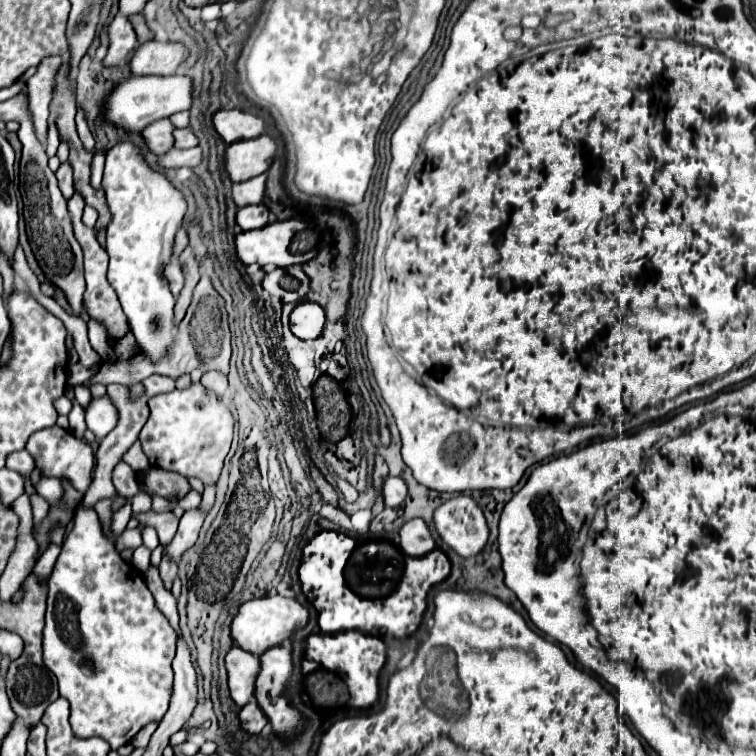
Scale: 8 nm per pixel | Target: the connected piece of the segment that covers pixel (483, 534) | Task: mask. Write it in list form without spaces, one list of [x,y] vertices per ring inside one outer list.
[[[454,496],[434,510],[434,528],[462,558],[476,556],[488,542],[488,526],[480,506],[470,496]]]

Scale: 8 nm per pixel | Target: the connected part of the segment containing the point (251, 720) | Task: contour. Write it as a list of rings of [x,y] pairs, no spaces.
[[[250,700],[238,714],[242,730],[248,734],[258,734],[264,726],[266,726],[266,716],[260,710],[260,706],[256,706],[256,700]]]

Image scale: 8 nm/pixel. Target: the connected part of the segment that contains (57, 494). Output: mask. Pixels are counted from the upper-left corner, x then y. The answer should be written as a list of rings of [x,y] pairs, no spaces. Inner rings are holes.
[[[40,476],[40,480],[34,484],[34,490],[36,494],[40,494],[42,498],[46,498],[50,504],[56,504],[60,502],[62,498],[62,490],[60,490],[60,482],[52,476]]]

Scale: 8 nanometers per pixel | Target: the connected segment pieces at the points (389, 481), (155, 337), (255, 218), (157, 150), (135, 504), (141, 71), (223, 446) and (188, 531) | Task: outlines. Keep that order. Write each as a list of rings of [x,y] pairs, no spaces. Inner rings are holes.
[[[388,476],[382,484],[382,496],[384,496],[384,506],[398,506],[400,502],[404,502],[404,494],[406,494],[406,486],[402,478],[392,478]]]
[[[130,142],[108,150],[102,188],[112,210],[112,222],[106,230],[106,252],[110,256],[106,278],[118,294],[140,350],[156,360],[168,352],[176,332],[172,324],[176,298],[168,290],[168,282],[164,282],[162,268],[170,262],[174,234],[182,224],[186,200],[162,172],[148,168],[138,148]]]
[[[252,204],[244,206],[236,212],[236,224],[242,230],[254,230],[268,224],[268,208],[264,204]]]
[[[168,118],[158,120],[142,130],[142,140],[146,142],[146,148],[152,154],[162,156],[172,148],[172,130],[174,130],[174,126],[170,124]]]
[[[134,494],[130,500],[132,500],[132,510],[134,510],[134,512],[146,512],[151,509],[152,498],[147,494]]]
[[[146,42],[140,44],[130,56],[130,70],[134,76],[170,76],[176,68],[186,62],[188,50],[178,42]]]
[[[192,382],[186,390],[172,390],[168,394],[158,394],[148,402],[150,416],[140,432],[140,442],[144,448],[144,454],[150,460],[150,466],[158,466],[162,470],[172,470],[178,474],[184,474],[186,478],[198,478],[204,486],[216,484],[222,472],[224,458],[230,450],[232,442],[232,430],[234,430],[234,418],[230,410],[218,400],[212,392],[204,390],[200,382]]]
[[[198,508],[184,512],[176,536],[174,536],[172,542],[164,548],[164,554],[166,554],[172,562],[178,562],[178,560],[182,558],[182,554],[184,554],[188,548],[194,546],[194,542],[196,542],[196,538],[198,538],[198,532],[200,532],[200,528],[202,528],[204,518],[206,518],[206,514],[200,512]]]

